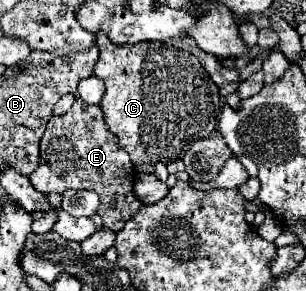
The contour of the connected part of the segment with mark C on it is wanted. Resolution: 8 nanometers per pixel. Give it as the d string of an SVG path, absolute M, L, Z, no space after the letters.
M104 32L96 34L96 44L100 58L94 76L106 86L100 106L108 128L118 136L138 172L154 172L158 162L180 160L192 142L218 128L222 112L218 86L196 56L170 42L114 44Z

